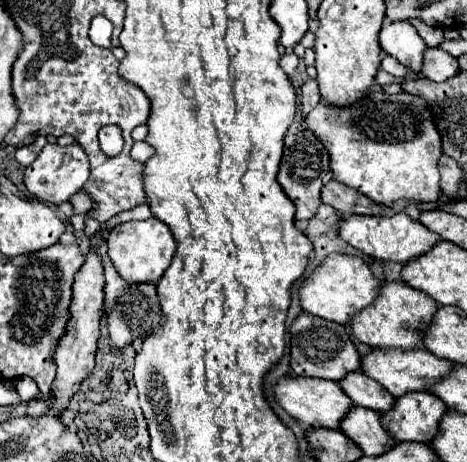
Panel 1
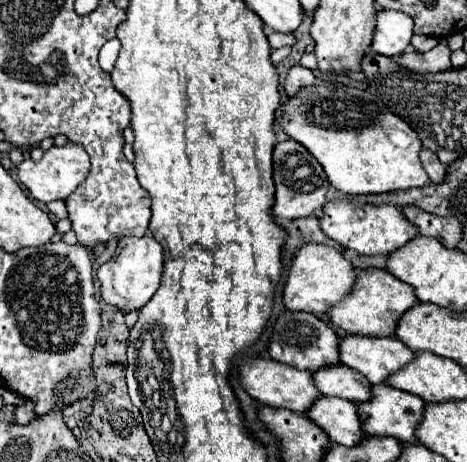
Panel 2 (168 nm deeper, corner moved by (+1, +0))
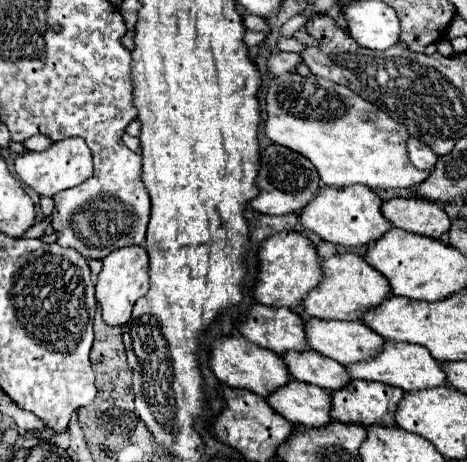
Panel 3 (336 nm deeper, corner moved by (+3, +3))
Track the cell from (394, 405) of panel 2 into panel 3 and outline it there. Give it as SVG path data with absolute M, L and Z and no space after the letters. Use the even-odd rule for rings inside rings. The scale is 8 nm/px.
M352 380L350 386L332 392L332 416L336 422L342 424L360 424L360 426L396 426L394 414L404 398L404 392L400 388L380 384L380 382L362 382L362 380Z

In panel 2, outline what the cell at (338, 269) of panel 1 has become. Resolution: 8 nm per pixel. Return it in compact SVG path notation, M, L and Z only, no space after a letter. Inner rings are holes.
M306 243L294 253L292 265L288 269L286 285L282 291L284 307L290 311L324 313L324 309L332 307L332 303L338 303L340 297L344 297L346 291L352 289L354 279L356 279L356 269L348 259L342 257L338 249L328 245Z

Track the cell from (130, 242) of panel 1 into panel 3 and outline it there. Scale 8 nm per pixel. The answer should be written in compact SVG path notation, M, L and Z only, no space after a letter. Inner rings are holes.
M126 246L110 252L104 258L102 272L96 280L96 300L102 306L102 316L106 324L120 326L126 324L132 316L132 308L138 298L146 296L150 288L150 274L148 274L148 252L144 246Z

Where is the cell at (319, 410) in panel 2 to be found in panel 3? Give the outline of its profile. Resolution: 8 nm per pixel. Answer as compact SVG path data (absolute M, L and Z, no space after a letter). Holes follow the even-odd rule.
M292 380L284 388L272 392L266 400L292 424L304 428L326 428L332 424L332 396L324 388Z

